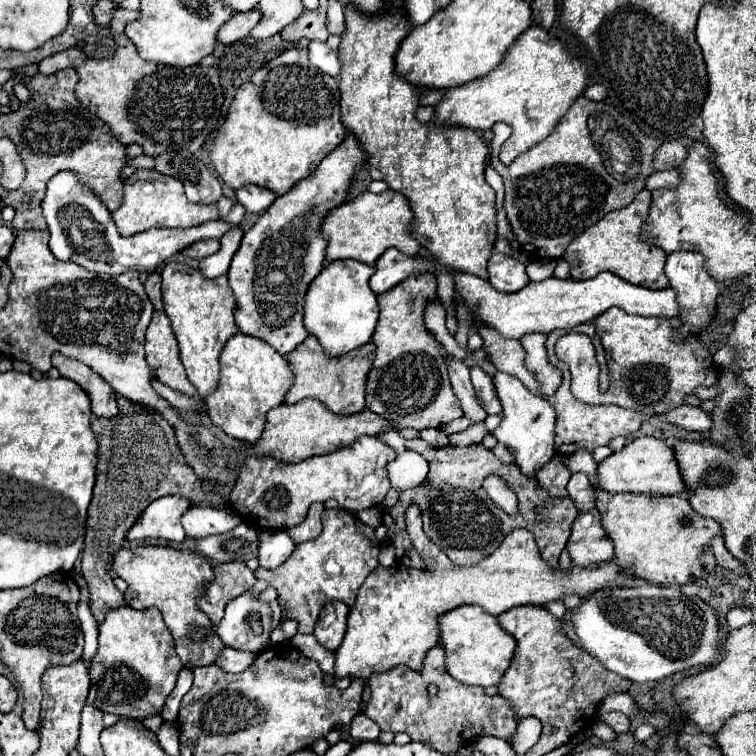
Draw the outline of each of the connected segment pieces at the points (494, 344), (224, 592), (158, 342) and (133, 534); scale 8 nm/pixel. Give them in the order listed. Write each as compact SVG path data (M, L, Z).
M480 327L480 333L484 339L484 351L488 359L494 363L494 367L498 371L518 377L530 393L538 395L538 383L534 383L534 377L524 367L524 347L520 345L520 341L502 339L498 331L488 327Z
M244 561L220 563L214 567L214 579L204 585L206 589L196 601L196 607L210 617L214 627L218 627L228 601L252 589L254 583L254 573L244 565Z
M154 311L154 317L146 329L146 363L160 383L188 397L200 399L198 391L188 383L180 361L178 343L164 311Z
M168 495L160 497L146 511L136 519L134 527L128 531L130 541L140 541L140 539L168 539L174 543L182 543L186 533L180 523L182 515L190 509L190 499L184 495Z

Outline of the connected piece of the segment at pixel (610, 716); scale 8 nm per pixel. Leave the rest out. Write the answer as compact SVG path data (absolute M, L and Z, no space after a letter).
M616 711L602 715L602 721L608 723L618 735L620 735L620 733L626 733L628 727L630 727L630 719L628 719L626 715L622 715L622 713L616 713Z

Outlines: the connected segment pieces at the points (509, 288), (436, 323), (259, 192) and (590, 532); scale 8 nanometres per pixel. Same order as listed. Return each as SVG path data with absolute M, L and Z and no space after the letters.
M492 251L492 257L488 261L488 275L490 275L490 285L502 293L516 293L530 283L526 267L522 263L496 251Z
M434 297L434 301L430 301L424 309L424 321L426 321L426 327L436 335L436 339L444 345L444 349L450 351L452 357L456 359L464 359L464 357L470 356L470 351L466 349L460 349L456 339L452 335L448 335L446 327L444 327L444 319L446 319L446 309L444 305L440 303L438 297Z
M246 185L236 191L236 201L242 203L246 211L252 211L252 213L266 211L274 203L276 197L278 195L274 195L274 191L258 187L258 185Z
M598 511L580 513L572 523L572 535L566 543L570 559L576 567L596 567L614 559L614 545L600 525Z

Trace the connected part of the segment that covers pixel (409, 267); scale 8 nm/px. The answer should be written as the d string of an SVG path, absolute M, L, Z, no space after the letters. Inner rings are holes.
M388 249L388 251L384 251L382 257L376 259L374 267L376 267L376 271L370 277L370 289L376 295L380 295L380 293L392 289L394 285L398 285L410 273L428 271L432 267L432 261L412 259L412 257L406 257L406 255L398 253L398 249Z

